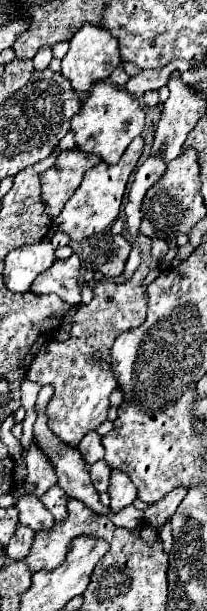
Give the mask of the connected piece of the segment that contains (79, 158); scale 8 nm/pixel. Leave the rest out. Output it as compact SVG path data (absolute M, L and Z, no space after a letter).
M77 147L73 151L61 151L57 165L43 173L43 201L51 217L61 213L65 203L79 187L85 171L95 167L97 163L99 157L83 153Z

